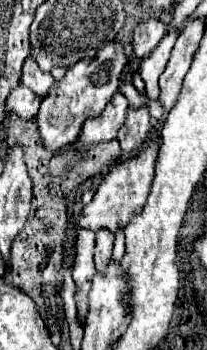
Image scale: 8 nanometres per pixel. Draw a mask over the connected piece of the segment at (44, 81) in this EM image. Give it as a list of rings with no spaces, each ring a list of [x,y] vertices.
[[[29,56],[25,60],[25,66],[23,66],[23,76],[21,76],[21,84],[27,86],[29,90],[33,90],[35,94],[39,94],[41,98],[45,98],[53,86],[53,76],[49,72],[41,72],[35,58]]]

